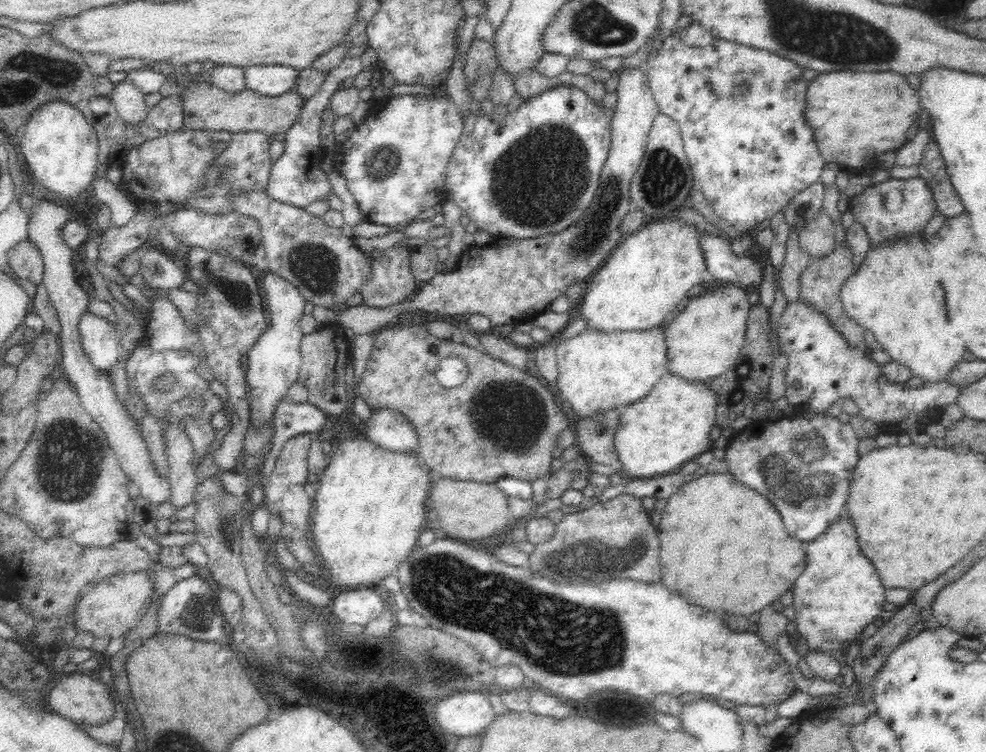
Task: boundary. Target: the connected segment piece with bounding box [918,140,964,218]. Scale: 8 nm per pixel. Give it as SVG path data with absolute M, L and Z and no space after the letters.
M934 140L926 145L918 168L918 176L922 177L922 181L928 185L938 214L948 218L948 216L958 216L964 212L964 205L950 182L942 153Z

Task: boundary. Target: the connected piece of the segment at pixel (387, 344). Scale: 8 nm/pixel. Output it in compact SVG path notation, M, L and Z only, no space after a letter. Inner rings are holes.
M391 324L375 332L374 344L359 388L359 397L370 410L390 408L402 412L410 420L420 438L416 453L427 470L440 474L442 479L494 483L502 476L517 476L530 483L534 478L549 476L556 437L570 426L566 414L558 408L554 396L535 373L514 368L485 351L432 336L424 324L412 324L403 328ZM454 357L464 360L469 367L469 376L460 386L442 388L435 378L438 362L440 358Z

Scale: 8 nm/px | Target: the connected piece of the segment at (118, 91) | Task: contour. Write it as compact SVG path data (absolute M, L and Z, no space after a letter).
M120 81L110 95L118 114L128 123L139 124L148 107L144 102L145 94L140 92L130 81Z

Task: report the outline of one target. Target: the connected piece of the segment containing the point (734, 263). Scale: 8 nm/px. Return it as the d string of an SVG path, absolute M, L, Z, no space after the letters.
M703 231L698 234L698 245L702 251L707 270L716 281L734 282L746 290L756 289L763 280L760 264L743 255L738 258L730 249L730 242L723 236Z

